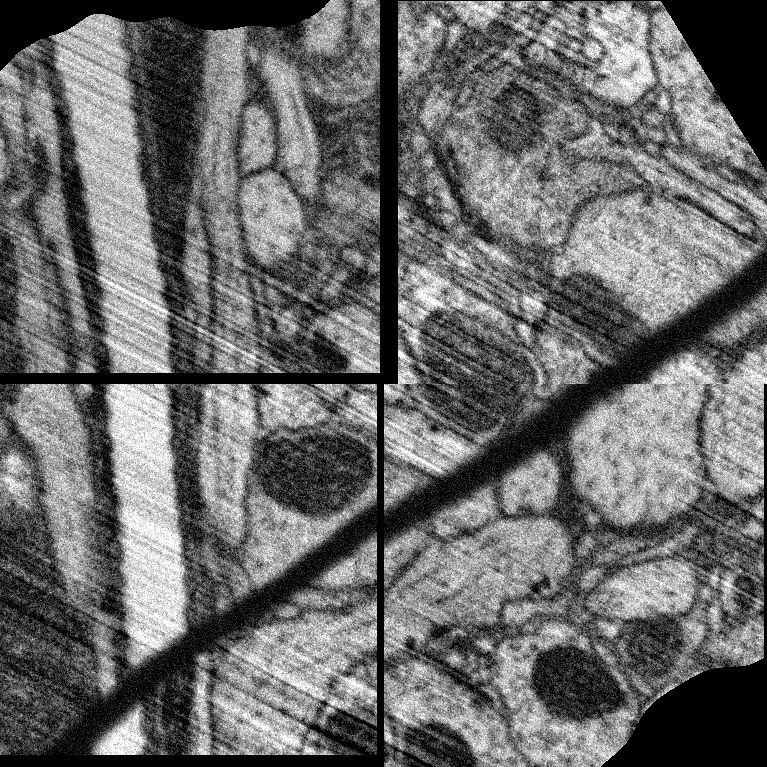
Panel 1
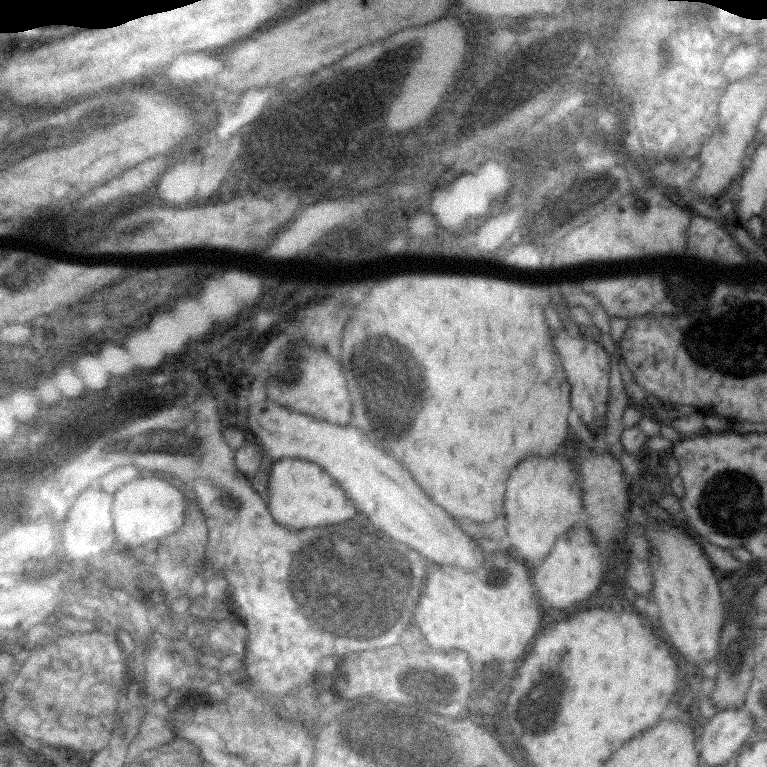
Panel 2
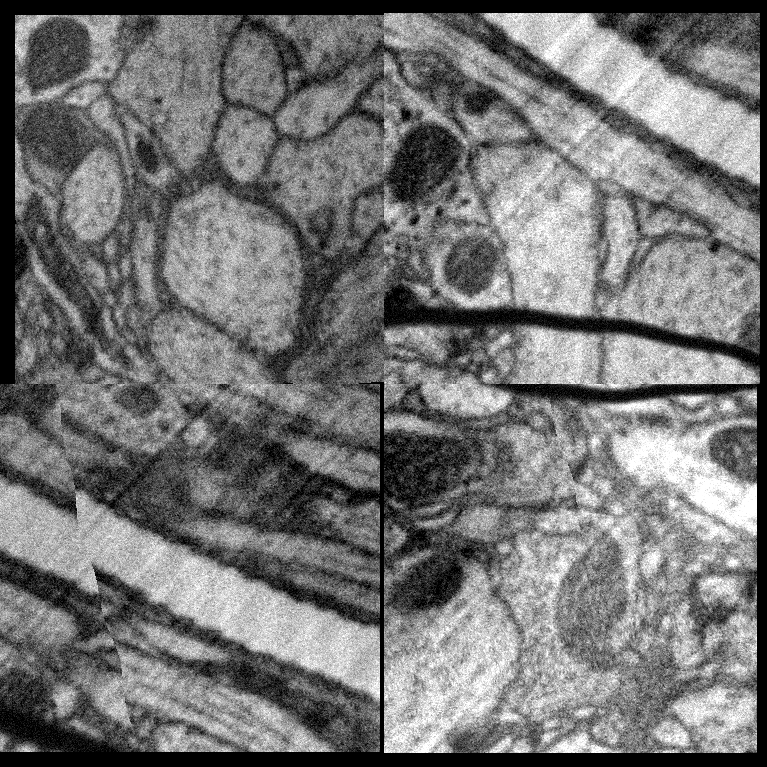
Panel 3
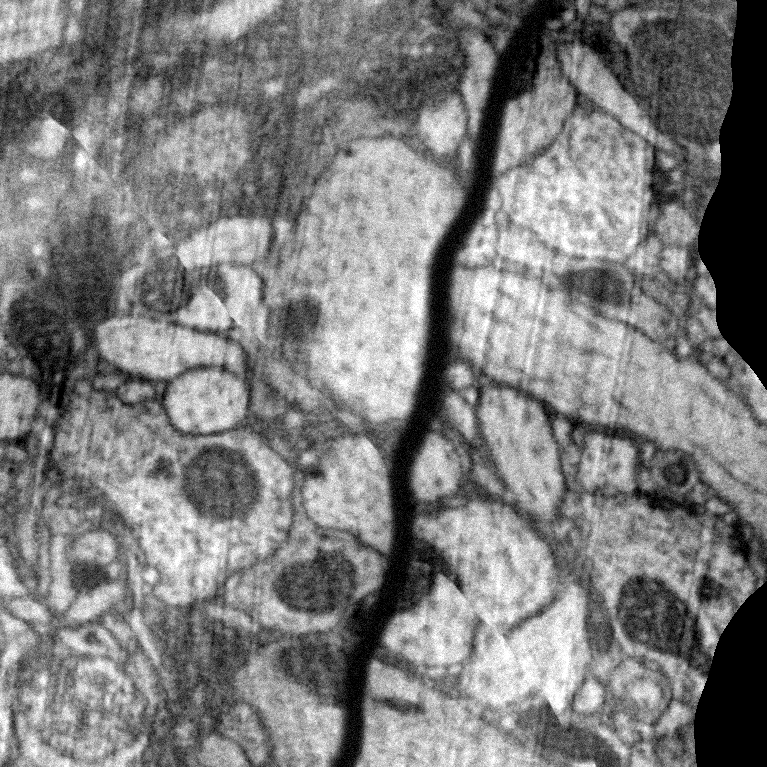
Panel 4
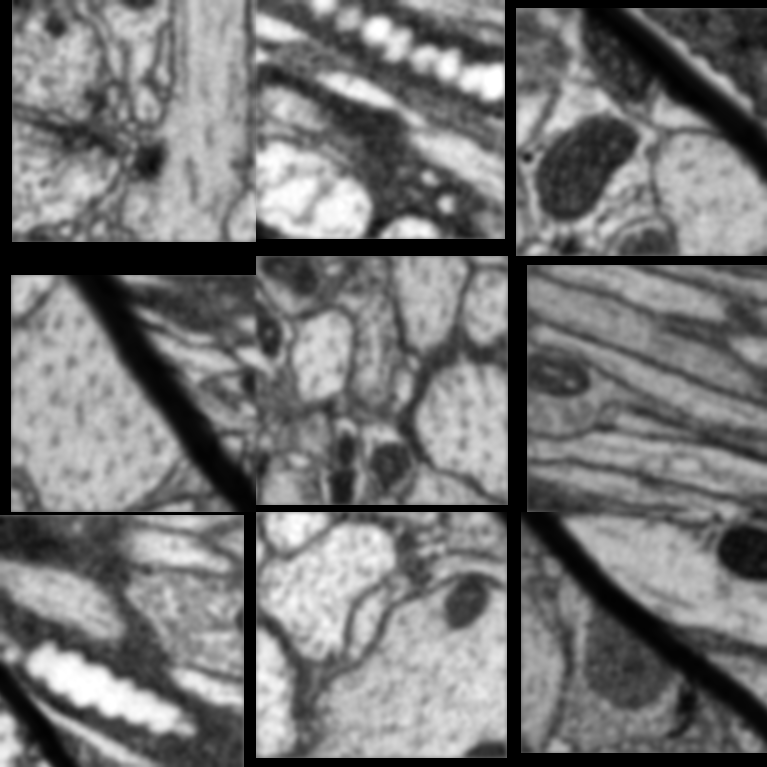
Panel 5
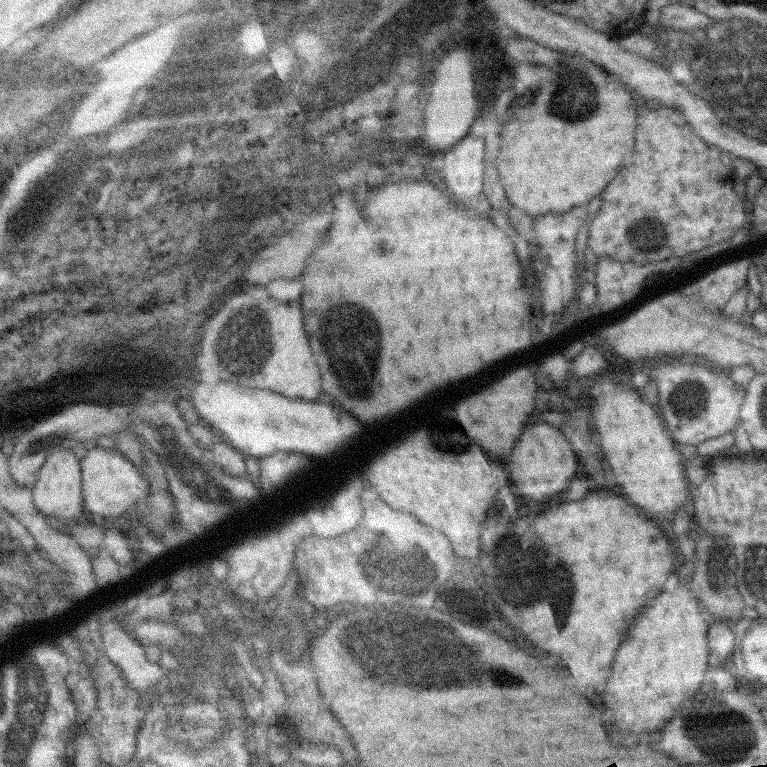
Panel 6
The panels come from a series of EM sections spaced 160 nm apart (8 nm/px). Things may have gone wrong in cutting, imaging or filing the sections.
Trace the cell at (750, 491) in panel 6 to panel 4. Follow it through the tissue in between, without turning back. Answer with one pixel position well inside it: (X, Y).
(675, 583)

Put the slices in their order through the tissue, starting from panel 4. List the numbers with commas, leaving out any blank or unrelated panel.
4, 6, 2, 1, 3, 5

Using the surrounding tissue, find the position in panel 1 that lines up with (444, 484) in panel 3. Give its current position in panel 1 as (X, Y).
(491, 341)

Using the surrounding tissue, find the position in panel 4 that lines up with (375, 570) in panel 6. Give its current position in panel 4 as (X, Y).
(297, 593)

